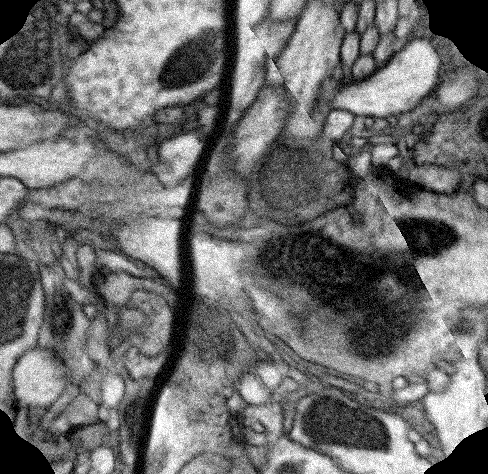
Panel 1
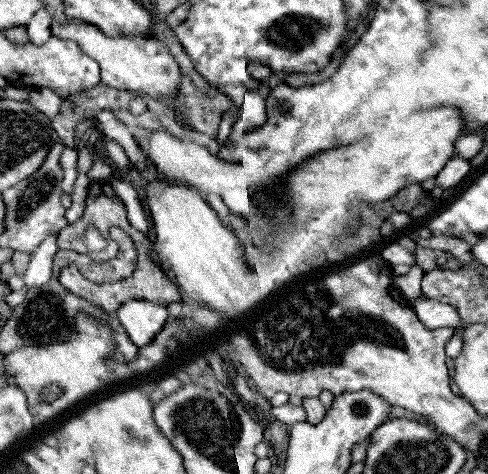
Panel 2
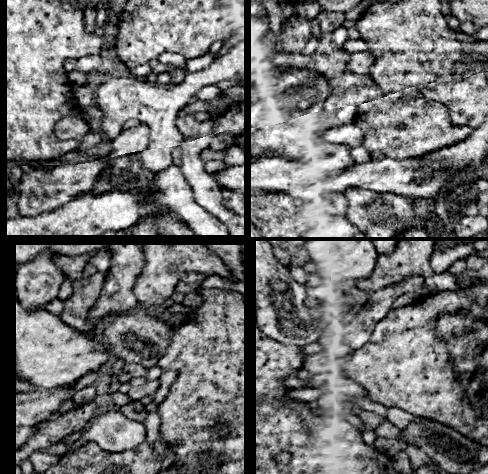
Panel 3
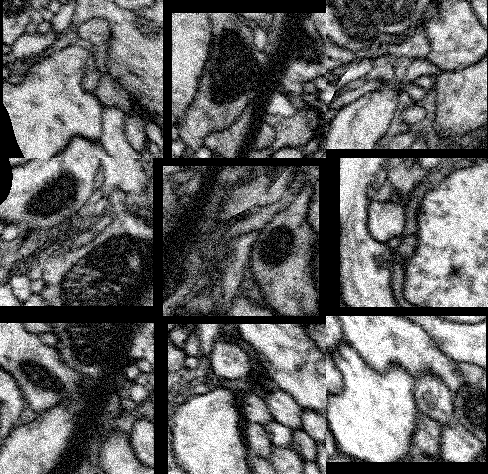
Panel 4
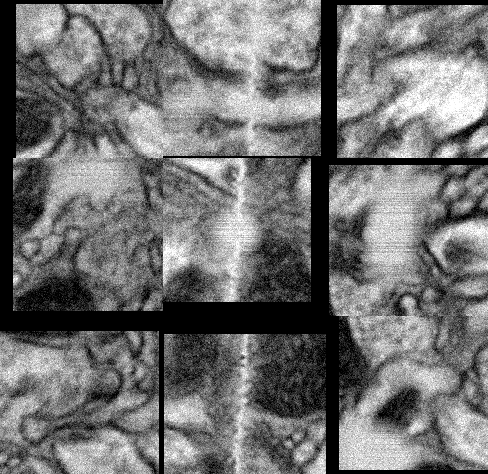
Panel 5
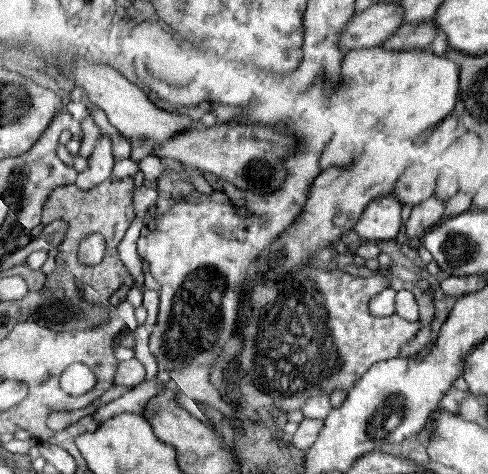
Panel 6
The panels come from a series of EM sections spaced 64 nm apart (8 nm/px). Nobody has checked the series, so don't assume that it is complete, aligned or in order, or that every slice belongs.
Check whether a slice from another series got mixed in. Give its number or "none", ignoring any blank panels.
3

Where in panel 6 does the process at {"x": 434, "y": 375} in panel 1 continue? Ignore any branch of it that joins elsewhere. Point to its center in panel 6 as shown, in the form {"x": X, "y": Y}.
{"x": 316, "y": 409}

